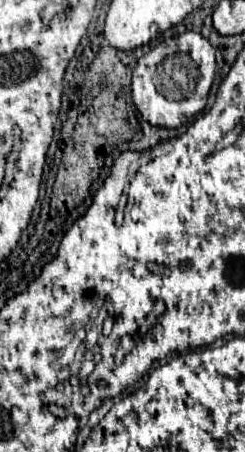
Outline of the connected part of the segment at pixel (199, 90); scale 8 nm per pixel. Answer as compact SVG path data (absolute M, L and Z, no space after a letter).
M184 32L174 38L174 42L164 40L138 60L132 76L134 106L138 108L140 116L152 126L178 128L204 110L214 74L216 62L210 42L198 32Z

